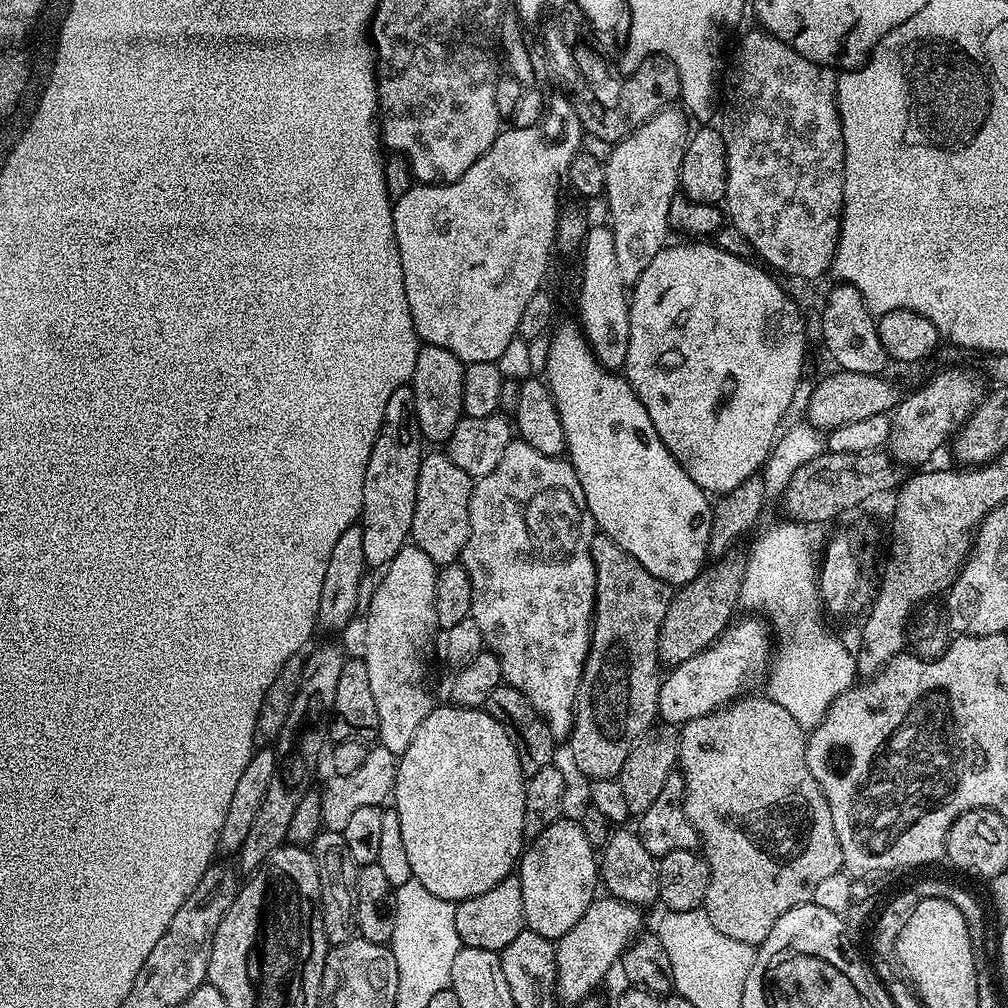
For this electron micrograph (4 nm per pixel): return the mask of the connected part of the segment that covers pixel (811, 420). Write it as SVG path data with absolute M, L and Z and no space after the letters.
M832 370L829 376L824 376L812 388L812 393L808 396L808 416L807 423L818 429L821 434L833 432L838 426L846 426L846 422L859 422L861 418L874 418L891 413L892 409L900 403L902 392L899 392L890 381L887 375L881 374L858 374L857 372L845 372L843 370Z

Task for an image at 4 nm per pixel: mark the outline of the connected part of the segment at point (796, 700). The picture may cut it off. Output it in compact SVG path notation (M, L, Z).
M800 522L787 523L770 525L753 542L752 549L746 552L740 608L749 608L752 611L749 613L759 614L774 633L774 655L766 677L768 699L778 702L782 710L787 710L794 717L794 722L813 729L820 725L833 702L857 683L856 657L851 651L848 653L843 642L820 621L822 601L818 587L818 564L815 559L812 561L809 529Z

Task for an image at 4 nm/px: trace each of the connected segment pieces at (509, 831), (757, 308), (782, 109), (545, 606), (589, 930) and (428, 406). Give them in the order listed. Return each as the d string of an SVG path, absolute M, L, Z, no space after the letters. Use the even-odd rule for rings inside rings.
M433 707L432 712L426 714L422 726L418 726L414 738L410 738L410 746L406 746L406 750L399 753L396 765L394 811L398 814L398 822L402 822L402 843L406 846L412 879L422 882L422 886L426 886L426 890L430 890L430 894L438 894L438 898L459 902L466 898L474 898L478 894L486 894L486 890L498 886L498 882L502 882L502 878L513 875L526 847L526 839L523 834L523 800L526 777L518 762L514 742L510 742L506 730L502 730L502 726L498 726L498 722L494 722L494 718L490 718L488 712L485 712L483 708L447 707Z
M715 242L680 243L684 244L676 244L673 248L672 245L666 246L658 254L654 254L650 266L642 270L638 282L631 289L628 306L630 342L622 372L634 394L638 394L642 406L646 406L646 414L650 414L650 422L654 422L658 438L662 438L666 450L670 450L670 454L680 463L682 470L686 470L686 474L694 478L694 482L703 492L723 494L734 490L734 486L742 486L742 482L757 475L767 463L768 455L772 453L772 445L778 436L778 429L785 423L784 415L787 414L788 407L796 396L796 387L800 384L800 374L804 366L804 347L808 344L808 336L804 333L804 324L800 321L800 312L796 309L795 302L780 289L779 282L775 280L777 277L771 271L765 270L751 259L726 253Z
M755 31L748 32L741 38L740 45L737 46L736 53L732 56L732 65L729 68L727 65L726 79L722 84L722 107L718 112L718 129L722 142L725 143L725 158L728 163L724 196L726 206L732 209L732 215L728 217L728 220L732 226L742 232L743 237L753 247L755 255L769 269L777 273L785 272L788 276L797 276L800 280L816 280L832 267L832 259L840 237L840 211L844 209L844 139L840 125L840 111L836 105L838 76L833 69L802 58L802 54L795 52L786 42L774 38L769 32Z
M512 438L506 446L498 466L495 466L490 474L479 477L473 483L472 497L470 498L470 530L466 538L464 553L460 555L459 559L459 563L463 564L466 574L470 578L470 590L472 591L470 618L478 626L478 630L482 630L485 649L498 658L503 683L518 690L526 697L532 709L548 727L553 741L556 742L567 741L568 737L572 735L578 682L582 678L582 670L588 657L588 647L592 637L592 611L596 605L596 571L592 561L592 540L597 534L596 523L586 506L586 494L582 494L578 474L573 470L571 463L560 456L538 454L538 450L534 450L534 446L530 446L525 440Z
M600 896L593 900L585 914L555 943L556 964L556 993L557 999L564 1005L578 1006L587 999L596 986L605 978L610 968L614 968L619 961L621 953L627 948L629 942L637 939L643 931L641 912L635 905L624 903L616 897Z
M424 344L418 354L418 362L414 362L414 374L410 381L416 421L420 427L421 437L425 441L433 440L433 445L443 445L454 434L454 426L464 416L462 406L462 378L464 377L464 361L459 360L450 350L442 350L442 346Z

